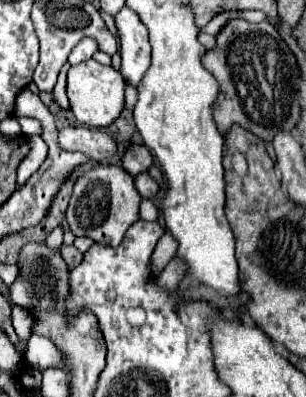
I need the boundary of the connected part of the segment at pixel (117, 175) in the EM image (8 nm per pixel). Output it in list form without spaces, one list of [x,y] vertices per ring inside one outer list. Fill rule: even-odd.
[[[98,164],[92,170],[78,176],[66,208],[66,222],[74,236],[88,236],[94,242],[118,246],[126,230],[140,218],[140,200],[142,198],[134,188],[134,178],[124,168],[114,164]]]

